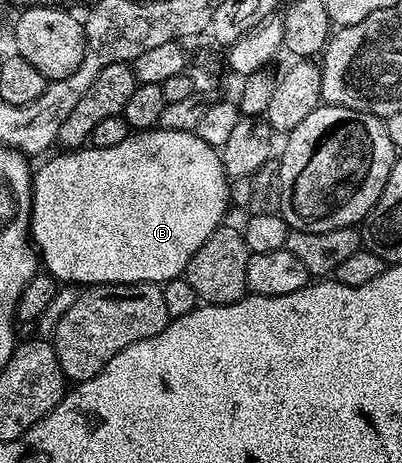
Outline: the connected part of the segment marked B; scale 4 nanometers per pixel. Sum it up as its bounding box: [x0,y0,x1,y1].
[29,127,229,286]

